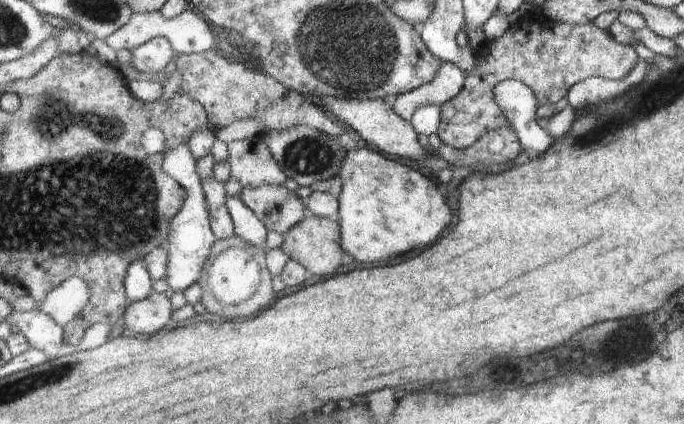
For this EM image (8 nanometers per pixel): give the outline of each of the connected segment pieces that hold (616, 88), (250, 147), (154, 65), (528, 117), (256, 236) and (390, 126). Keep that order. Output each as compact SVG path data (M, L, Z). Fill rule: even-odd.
M638 58L635 66L623 79L613 81L601 77L589 77L573 86L565 98L574 111L598 106L599 103L611 102L615 98L623 96L625 92L641 84L645 75L647 75L647 66Z
M263 135L230 142L228 164L231 174L245 187L280 185L287 180L286 172L274 159Z
M165 37L154 38L131 52L133 53L134 68L137 72L161 73L177 56L172 42L169 42Z
M507 79L496 92L496 101L522 142L522 148L545 154L557 140L537 124L538 102L535 93L517 79Z
M228 196L227 206L236 226L236 236L245 239L245 242L251 244L255 250L267 250L269 230L255 212L241 200L240 196Z
M319 97L321 106L329 107L335 116L344 120L353 128L368 144L373 144L377 150L391 154L391 156L401 156L413 160L427 160L431 155L424 146L421 146L418 139L419 133L413 126L412 121L405 120L399 116L387 102L382 99L351 100L335 97Z

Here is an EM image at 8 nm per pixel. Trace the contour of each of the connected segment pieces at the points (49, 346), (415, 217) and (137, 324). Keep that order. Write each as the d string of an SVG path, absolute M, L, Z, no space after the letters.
M14 310L9 320L13 327L29 339L33 348L47 352L63 346L63 325L45 311L20 313Z
M361 148L349 150L339 176L342 182L342 190L339 195L342 247L347 254L351 254L357 262L371 264L371 262L385 262L391 256L407 254L415 248L425 248L439 240L443 232L453 222L451 208L447 200L441 196L437 186L425 178L421 172L408 168L395 162L378 151Z
M153 292L145 300L131 302L124 314L125 326L141 334L155 334L169 328L175 309L169 293Z

